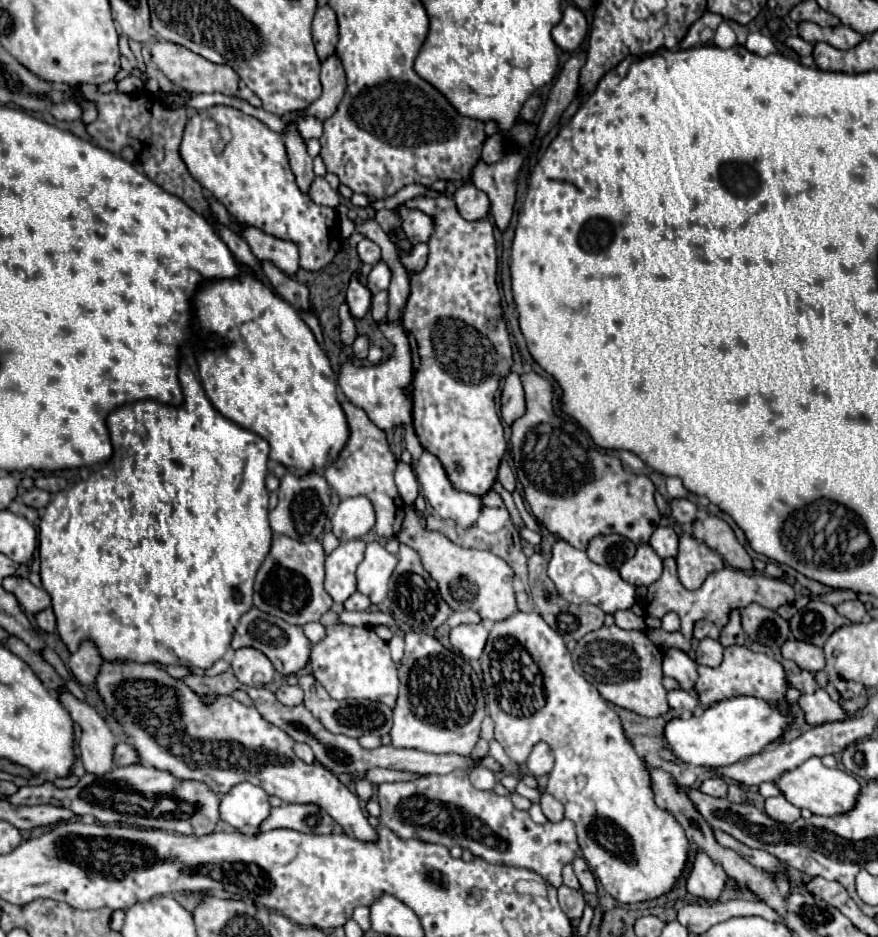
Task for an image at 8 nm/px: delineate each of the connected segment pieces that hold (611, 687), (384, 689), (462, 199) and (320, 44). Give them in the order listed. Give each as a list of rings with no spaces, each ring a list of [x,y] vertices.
[[[616,625],[600,627],[584,635],[572,651],[574,669],[590,681],[600,695],[618,707],[644,717],[660,717],[670,711],[662,687],[662,651],[642,631],[626,631]]]
[[[326,611],[320,619],[326,637],[312,645],[312,675],[328,691],[332,699],[370,699],[394,707],[398,695],[398,673],[390,659],[386,641],[382,641],[372,627],[344,625],[334,611]]]
[[[464,183],[454,191],[454,203],[460,211],[460,215],[468,221],[476,221],[488,215],[490,201],[484,195],[484,191],[476,189],[472,183]]]
[[[328,5],[326,7],[318,7],[318,11],[314,15],[314,21],[312,21],[312,37],[314,37],[318,59],[320,61],[328,59],[328,55],[334,53],[336,41],[338,41],[336,15]]]

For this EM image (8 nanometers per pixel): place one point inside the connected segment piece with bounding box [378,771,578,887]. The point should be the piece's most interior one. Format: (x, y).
(451, 812)

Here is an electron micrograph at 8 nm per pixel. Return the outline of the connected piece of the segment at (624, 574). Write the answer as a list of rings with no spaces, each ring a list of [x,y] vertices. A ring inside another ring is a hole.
[[[640,545],[636,555],[620,567],[620,577],[632,585],[652,585],[662,575],[662,559],[650,545]]]

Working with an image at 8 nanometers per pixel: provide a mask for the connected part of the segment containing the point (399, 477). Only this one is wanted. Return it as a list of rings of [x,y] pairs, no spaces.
[[[398,461],[398,467],[396,467],[396,487],[406,503],[414,503],[418,495],[418,481],[412,467],[404,461]]]

